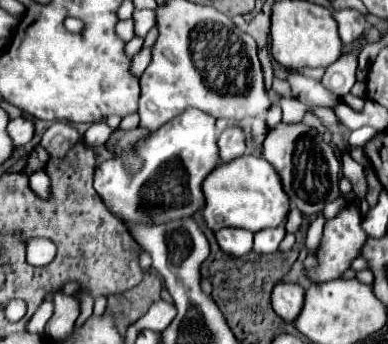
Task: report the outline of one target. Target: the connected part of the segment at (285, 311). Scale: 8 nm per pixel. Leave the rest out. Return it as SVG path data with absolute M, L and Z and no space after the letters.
M276 283L272 289L272 307L286 321L292 323L304 305L304 289L300 285Z

